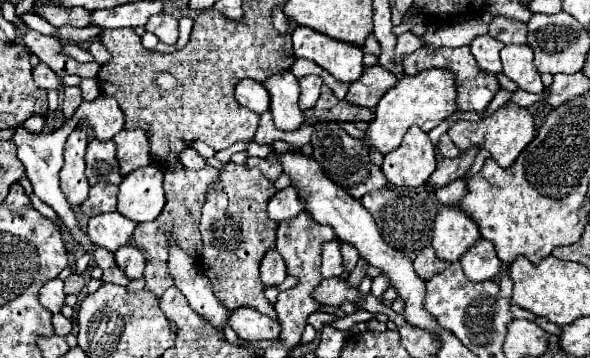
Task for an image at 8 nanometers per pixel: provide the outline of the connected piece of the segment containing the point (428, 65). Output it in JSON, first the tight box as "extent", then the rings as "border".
{"extent":[404,47,500,115],"border":[[[420,47],[418,51],[410,53],[404,57],[404,71],[406,75],[418,75],[424,69],[432,69],[432,67],[444,67],[456,73],[456,83],[458,83],[458,111],[474,111],[478,115],[482,115],[488,107],[488,103],[494,99],[494,95],[500,89],[498,77],[494,73],[486,73],[482,71],[476,61],[474,55],[470,53],[470,47],[456,47],[456,49],[430,49],[430,47]]]}

